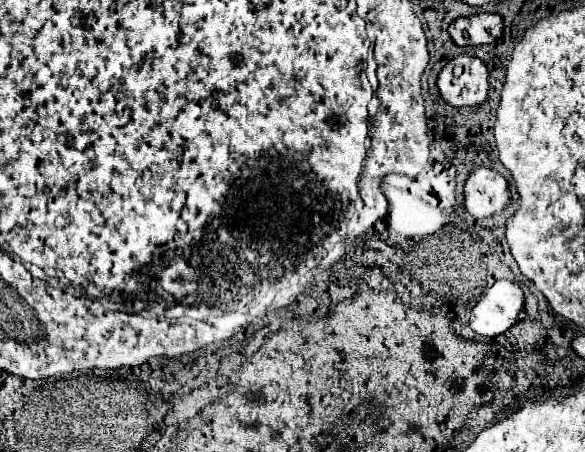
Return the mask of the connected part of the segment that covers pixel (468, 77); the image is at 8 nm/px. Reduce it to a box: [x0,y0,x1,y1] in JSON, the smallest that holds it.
[439,55,489,107]

